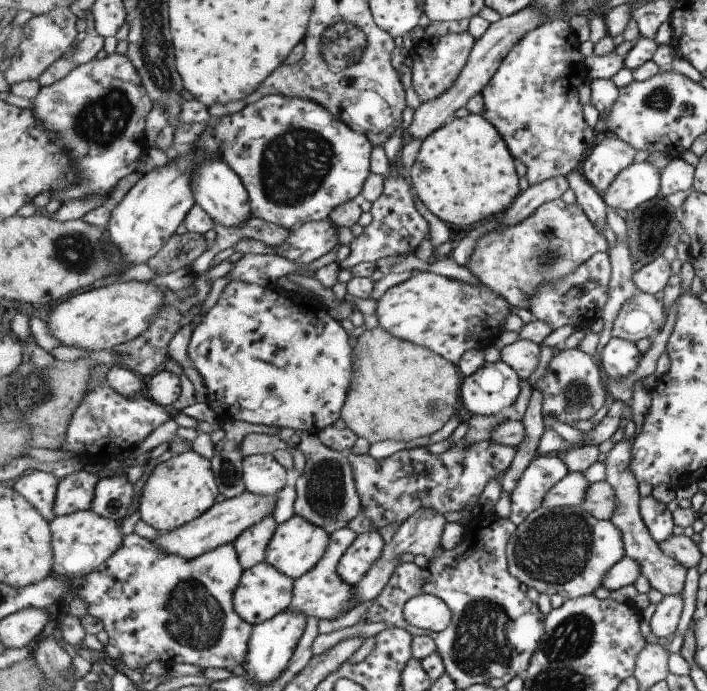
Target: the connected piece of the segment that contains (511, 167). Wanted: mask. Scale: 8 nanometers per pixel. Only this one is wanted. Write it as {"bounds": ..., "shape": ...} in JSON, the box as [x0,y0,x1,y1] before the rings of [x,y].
{"bounds":[410,114,522,228],"shape":[[[482,114],[454,119],[433,132],[424,140],[410,174],[421,202],[441,221],[459,228],[475,226],[491,216],[502,217],[522,194],[512,150],[496,125]]]}

